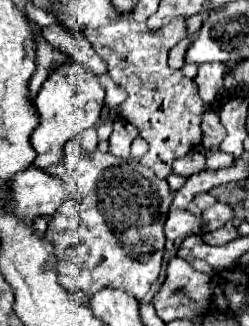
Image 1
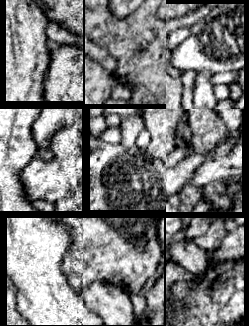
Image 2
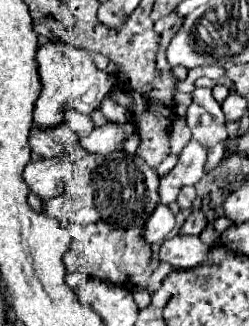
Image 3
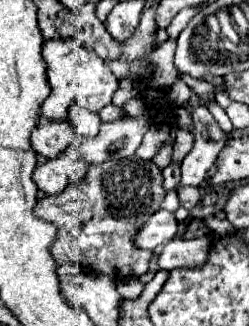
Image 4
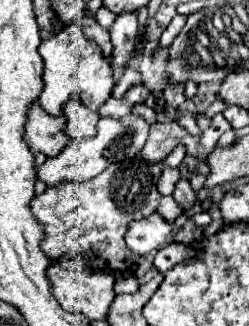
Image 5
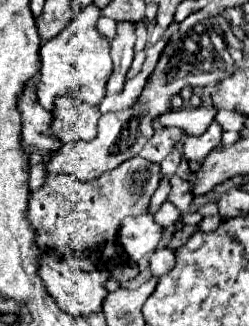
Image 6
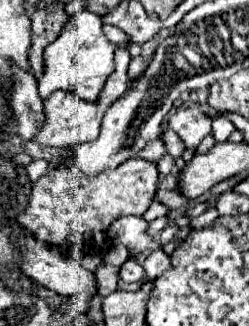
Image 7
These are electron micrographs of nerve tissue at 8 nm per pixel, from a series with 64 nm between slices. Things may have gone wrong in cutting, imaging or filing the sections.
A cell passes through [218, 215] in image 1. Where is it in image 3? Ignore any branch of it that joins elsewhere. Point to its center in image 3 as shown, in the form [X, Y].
[196, 223]

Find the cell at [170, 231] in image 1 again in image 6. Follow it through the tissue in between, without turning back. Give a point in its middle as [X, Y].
[140, 235]

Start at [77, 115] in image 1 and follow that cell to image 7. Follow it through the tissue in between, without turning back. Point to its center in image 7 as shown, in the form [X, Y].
[80, 61]

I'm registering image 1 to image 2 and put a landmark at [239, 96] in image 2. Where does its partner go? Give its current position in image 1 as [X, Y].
[245, 93]

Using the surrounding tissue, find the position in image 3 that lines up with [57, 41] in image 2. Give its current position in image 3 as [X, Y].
[45, 46]

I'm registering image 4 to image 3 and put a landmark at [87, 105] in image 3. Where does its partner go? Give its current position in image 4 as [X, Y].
[94, 108]

